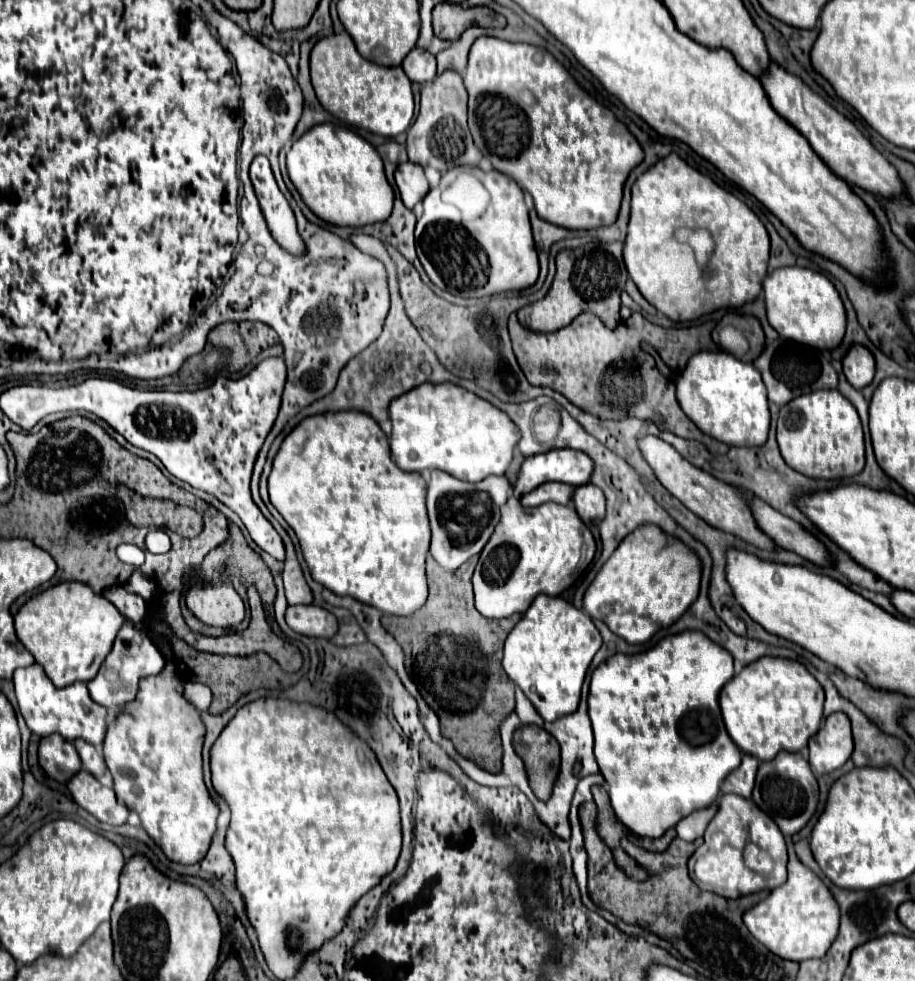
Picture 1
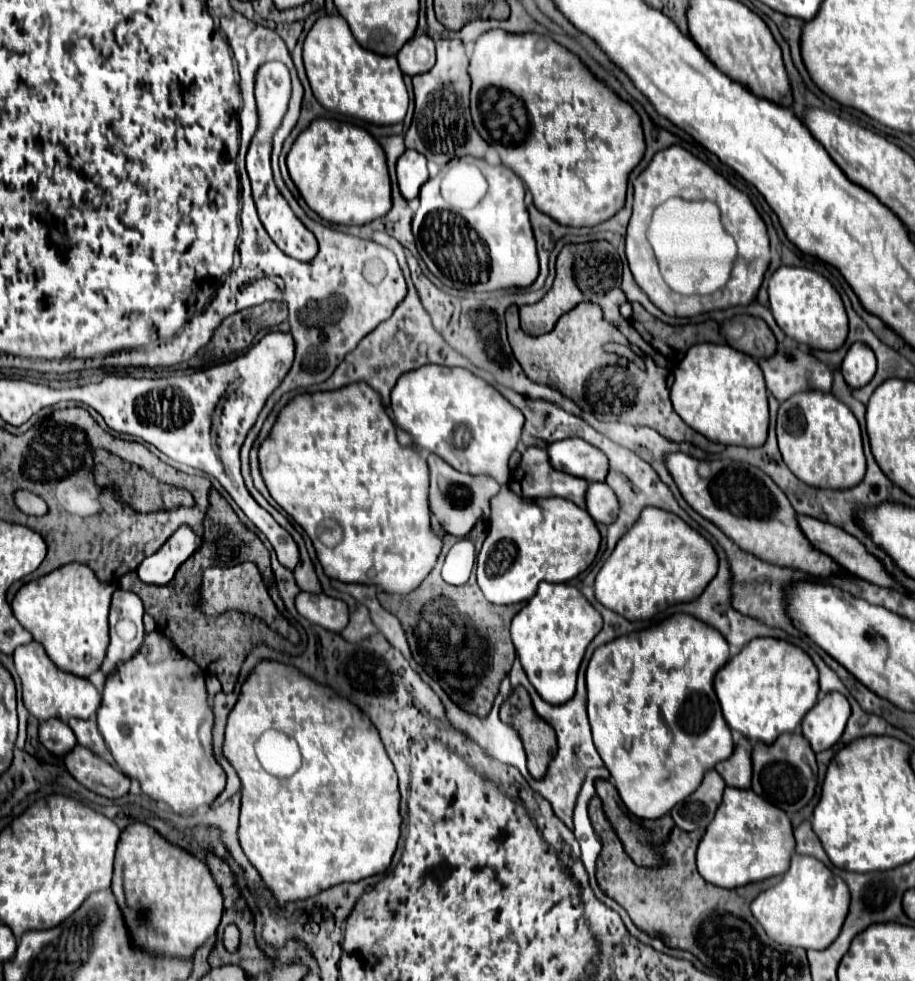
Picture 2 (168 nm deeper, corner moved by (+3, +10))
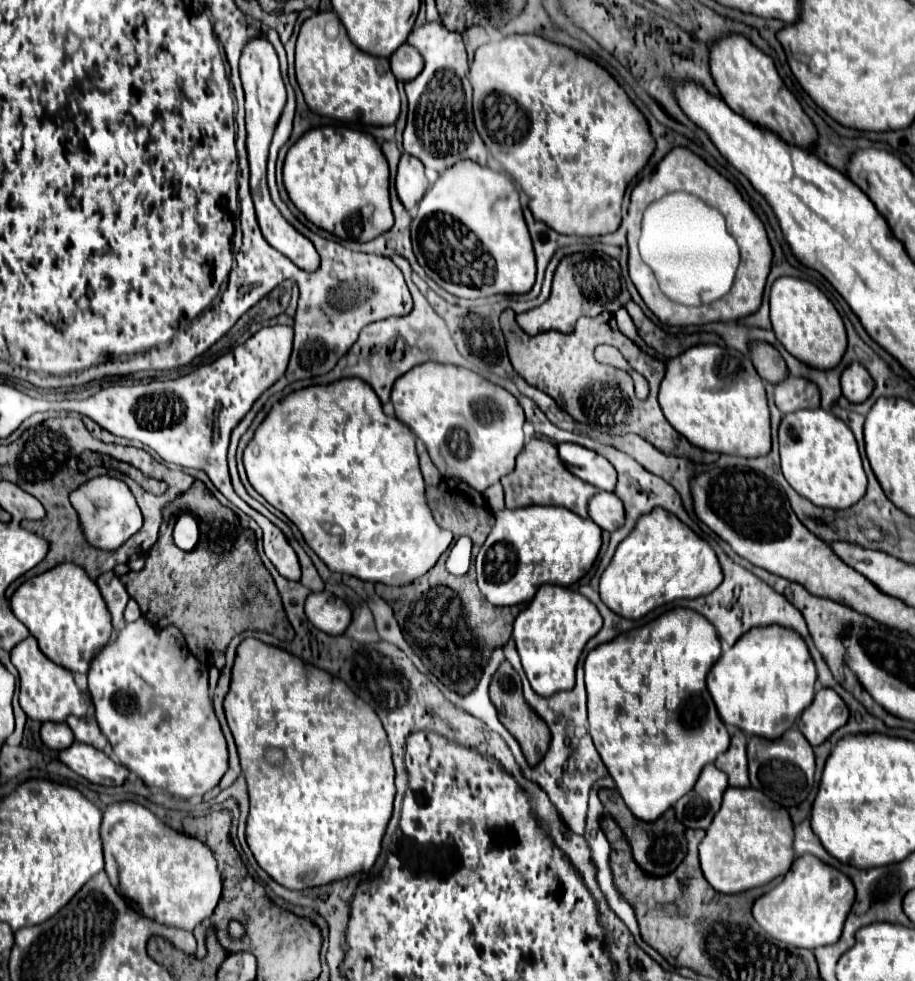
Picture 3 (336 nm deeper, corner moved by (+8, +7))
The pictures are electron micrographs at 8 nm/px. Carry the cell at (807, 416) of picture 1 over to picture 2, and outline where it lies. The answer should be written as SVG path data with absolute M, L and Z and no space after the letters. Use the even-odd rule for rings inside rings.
M809 389L783 401L777 411L777 441L787 467L807 485L845 489L857 485L865 475L859 423L851 409L833 393Z

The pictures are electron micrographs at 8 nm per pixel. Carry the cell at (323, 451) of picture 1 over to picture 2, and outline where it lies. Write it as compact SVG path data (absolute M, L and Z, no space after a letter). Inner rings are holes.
M353 383L347 387L341 387L337 391L323 391L323 393L305 393L305 395L297 395L277 417L277 423L273 425L269 437L265 439L265 443L259 449L259 461L261 461L261 475L265 479L265 485L271 493L271 497L305 529L305 533L311 537L311 543L315 547L317 559L325 571L325 575L335 577L339 581L347 581L347 583L371 583L371 575L373 575L373 583L379 585L383 591L387 593L401 593L407 595L413 589L419 587L419 583L425 579L425 575L433 569L437 555L441 551L441 541L433 535L431 531L431 523L429 523L429 468L427 463L419 457L419 453L401 447L397 443L397 431L393 421L385 415L383 405L379 395L365 383ZM333 527L341 529L341 537L331 535Z

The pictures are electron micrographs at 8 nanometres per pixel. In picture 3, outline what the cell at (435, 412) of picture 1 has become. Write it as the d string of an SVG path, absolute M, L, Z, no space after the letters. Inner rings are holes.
M418 364L412 372L406 372L396 380L392 388L392 404L396 410L396 418L406 424L428 448L428 454L442 476L462 480L470 484L474 490L484 492L488 486L496 484L504 474L512 472L516 456L524 448L524 410L518 400L504 390L482 378L480 374L450 366L450 364Z

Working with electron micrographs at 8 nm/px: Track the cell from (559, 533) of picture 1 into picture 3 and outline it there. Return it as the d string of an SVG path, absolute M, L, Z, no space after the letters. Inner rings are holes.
M526 506L518 510L496 512L496 524L476 556L478 588L494 606L514 606L530 602L542 584L572 586L594 564L602 546L602 530L588 518L580 518L562 506Z

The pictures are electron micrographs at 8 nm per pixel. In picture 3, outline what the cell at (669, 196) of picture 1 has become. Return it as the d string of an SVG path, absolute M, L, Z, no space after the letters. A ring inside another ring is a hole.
M674 148L670 150L662 162L656 166L656 170L648 176L644 176L636 188L632 190L632 198L630 198L630 208L628 208L628 218L630 218L630 226L628 226L628 248L630 248L630 278L634 282L634 286L638 288L642 300L646 302L646 306L654 312L654 316L668 326L690 326L690 324L708 324L708 322L726 322L726 320L738 320L744 316L754 314L760 304L762 304L762 294L764 294L764 286L766 286L766 278L770 274L770 266L772 266L772 246L766 234L764 224L760 222L760 218L754 214L754 210L750 208L750 204L744 202L744 198L740 196L740 192L736 190L736 186L726 180L724 176L720 176L712 166L708 166L700 156L696 156L694 152L690 152L688 148ZM670 192L690 192L694 196L698 196L700 200L704 200L708 206L716 208L722 212L722 216L726 218L728 224L728 232L734 236L734 240L740 246L740 266L736 270L736 278L732 284L732 290L720 298L716 304L704 306L704 308L688 308L682 304L674 304L672 300L668 300L668 296L664 296L656 284L656 278L652 274L652 270L642 262L640 254L638 254L638 236L640 236L640 220L642 220L642 212L646 210L646 206Z

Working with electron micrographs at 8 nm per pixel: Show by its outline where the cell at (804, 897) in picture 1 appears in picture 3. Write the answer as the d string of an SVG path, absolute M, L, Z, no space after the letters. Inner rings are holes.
M812 854L798 856L784 876L784 880L772 888L768 894L760 896L754 902L752 914L754 920L776 940L798 948L820 948L834 944L840 934L844 920L854 904L854 884L840 870L824 864L820 858Z

